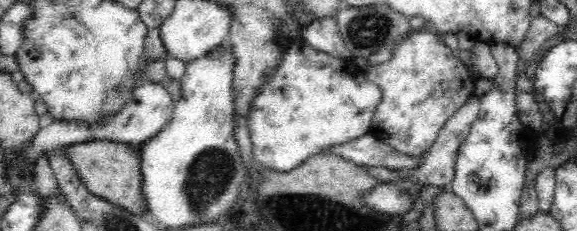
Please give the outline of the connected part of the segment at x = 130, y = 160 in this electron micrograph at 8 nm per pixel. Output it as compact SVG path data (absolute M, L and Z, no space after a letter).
M104 139L68 145L62 147L62 150L68 162L72 164L74 172L78 174L78 178L82 180L92 196L120 206L131 214L145 215L142 174L140 174L140 161L136 147Z

